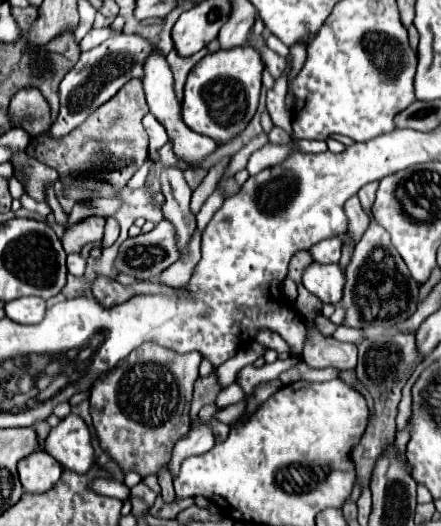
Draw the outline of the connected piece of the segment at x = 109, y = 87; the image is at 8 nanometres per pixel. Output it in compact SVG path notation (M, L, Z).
M118 33L110 37L108 41L100 43L98 47L84 51L80 55L80 61L76 67L70 69L70 73L60 83L60 113L54 125L50 127L52 137L64 137L72 129L76 129L92 111L96 111L102 103L112 99L120 87L124 87L130 79L142 79L144 77L144 63L148 55L154 51L154 45L142 37L142 35L128 35Z

